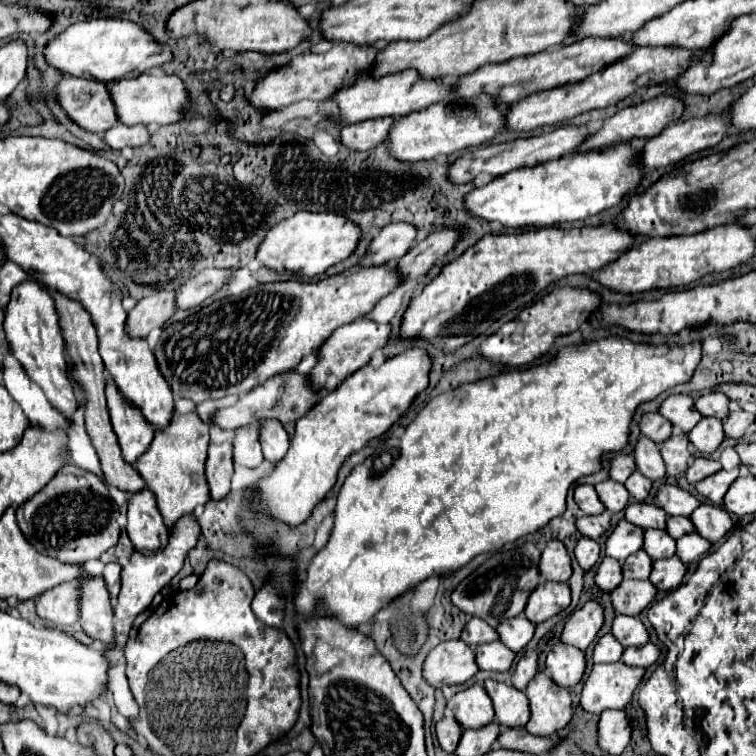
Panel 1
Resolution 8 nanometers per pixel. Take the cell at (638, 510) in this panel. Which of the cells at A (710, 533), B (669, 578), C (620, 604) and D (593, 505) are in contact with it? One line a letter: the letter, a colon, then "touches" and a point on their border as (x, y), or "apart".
A: apart
B: apart
C: apart
D: apart

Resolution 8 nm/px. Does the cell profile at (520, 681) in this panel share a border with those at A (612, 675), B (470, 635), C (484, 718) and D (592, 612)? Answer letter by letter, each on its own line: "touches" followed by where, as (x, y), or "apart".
A: apart
B: apart
C: apart
D: apart

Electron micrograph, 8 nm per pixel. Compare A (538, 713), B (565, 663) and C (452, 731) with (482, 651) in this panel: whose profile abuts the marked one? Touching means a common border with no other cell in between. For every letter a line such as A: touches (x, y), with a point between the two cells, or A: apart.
A: apart
B: apart
C: apart

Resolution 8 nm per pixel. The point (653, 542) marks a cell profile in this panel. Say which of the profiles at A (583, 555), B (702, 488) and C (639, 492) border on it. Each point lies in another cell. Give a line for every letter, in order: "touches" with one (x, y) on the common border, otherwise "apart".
A: apart
B: apart
C: apart

